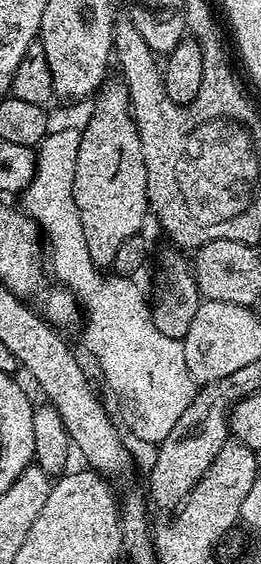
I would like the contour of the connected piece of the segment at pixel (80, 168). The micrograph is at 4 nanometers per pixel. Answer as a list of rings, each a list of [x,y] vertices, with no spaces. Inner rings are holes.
[[[105,81],[95,95],[96,107],[88,118],[88,127],[80,130],[78,164],[74,166],[74,204],[82,220],[82,232],[90,248],[92,262],[99,268],[112,268],[118,248],[130,237],[139,235],[144,229],[144,217],[149,217],[148,177],[142,156],[142,140],[136,130],[136,119],[128,101],[128,87],[123,81]]]

